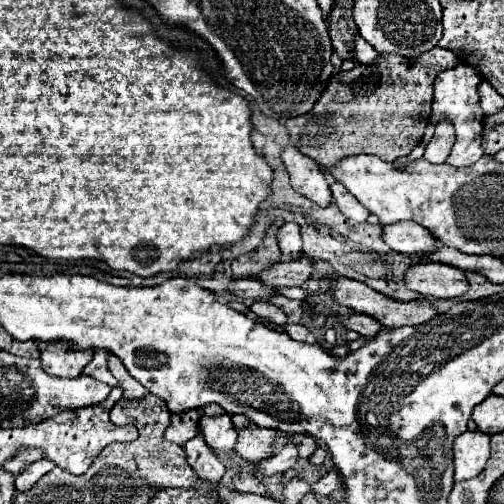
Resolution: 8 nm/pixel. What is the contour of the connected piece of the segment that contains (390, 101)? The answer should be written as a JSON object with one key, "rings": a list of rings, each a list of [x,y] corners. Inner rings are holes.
{"rings":[[[440,46],[430,52],[420,54],[418,58],[402,58],[398,54],[378,54],[374,64],[356,64],[356,68],[348,72],[340,72],[332,76],[328,88],[322,98],[316,102],[312,112],[286,120],[286,130],[290,134],[290,142],[302,154],[316,162],[336,162],[336,158],[356,156],[356,154],[374,154],[386,162],[394,162],[396,158],[408,156],[414,146],[422,142],[422,134],[426,124],[430,122],[430,106],[434,98],[434,80],[440,70],[448,70],[458,64],[456,54],[444,50]]]}

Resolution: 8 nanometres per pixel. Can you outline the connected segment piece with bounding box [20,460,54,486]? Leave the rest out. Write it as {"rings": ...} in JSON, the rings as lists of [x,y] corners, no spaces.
{"rings":[[[38,460],[38,462],[30,464],[30,466],[22,472],[20,478],[24,480],[26,486],[32,486],[32,484],[36,484],[44,474],[48,474],[52,468],[54,468],[54,462],[50,462],[50,460]]]}

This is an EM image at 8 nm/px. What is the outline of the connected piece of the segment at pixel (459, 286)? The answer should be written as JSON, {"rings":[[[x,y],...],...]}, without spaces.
{"rings":[[[414,262],[404,274],[404,284],[408,290],[432,298],[458,298],[470,288],[464,272],[440,262]]]}

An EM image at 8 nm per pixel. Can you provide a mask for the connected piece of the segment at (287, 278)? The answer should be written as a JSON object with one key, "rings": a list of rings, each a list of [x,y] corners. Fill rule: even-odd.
{"rings":[[[302,256],[298,260],[292,260],[292,262],[278,262],[278,264],[272,264],[270,268],[254,274],[252,278],[256,280],[262,280],[266,286],[272,286],[272,288],[280,288],[280,286],[302,286],[310,274],[312,274],[312,260]]]}

